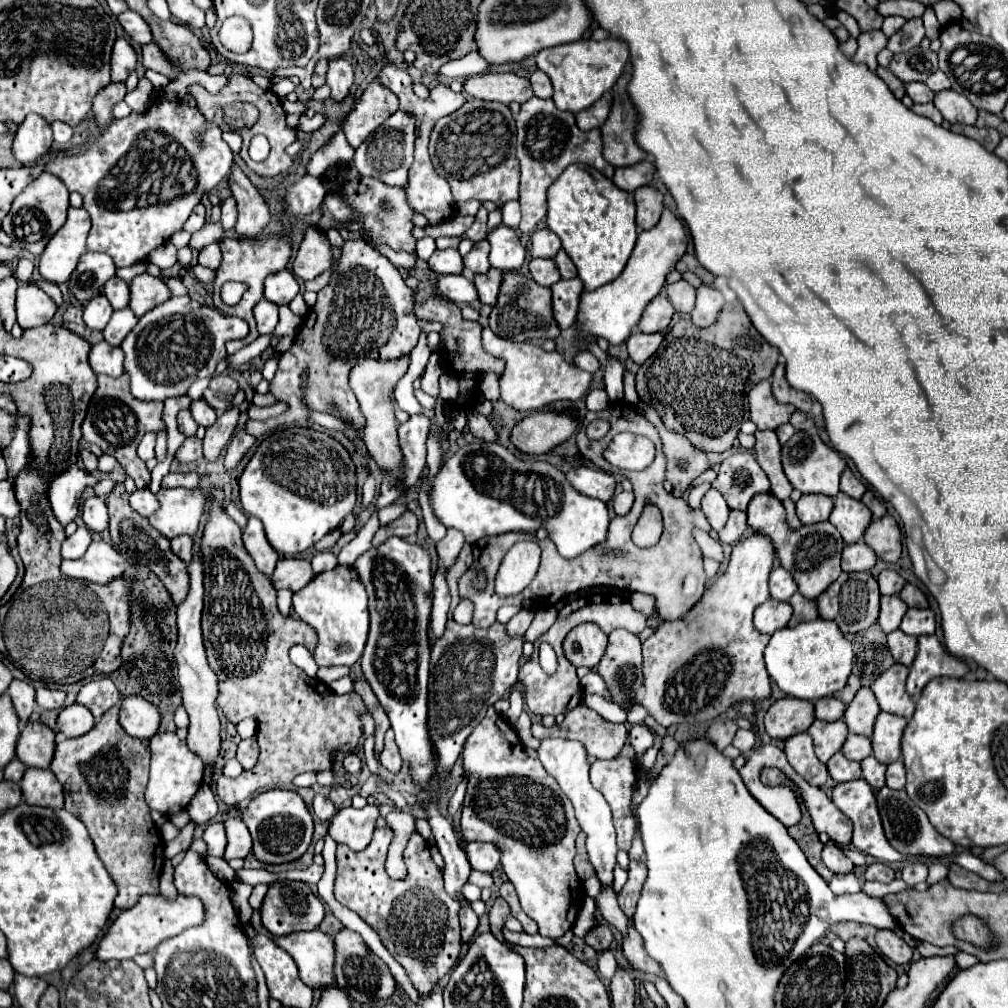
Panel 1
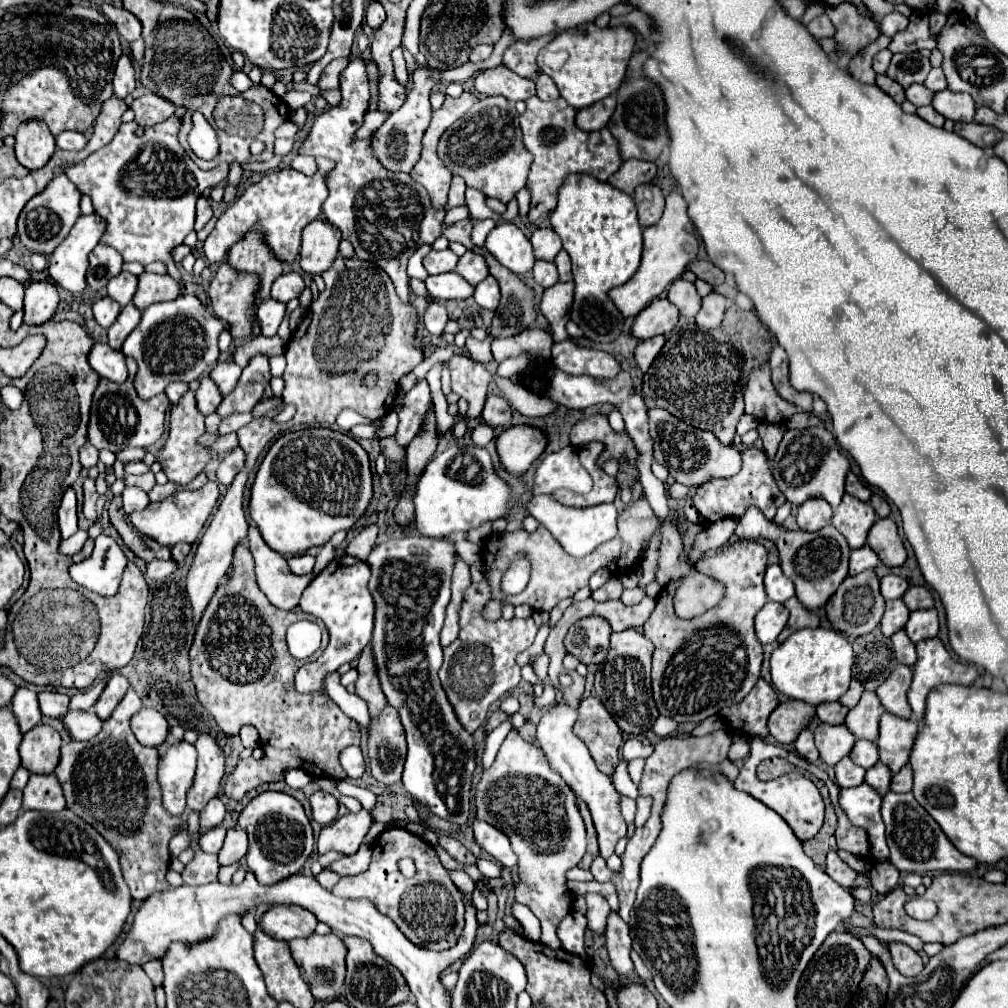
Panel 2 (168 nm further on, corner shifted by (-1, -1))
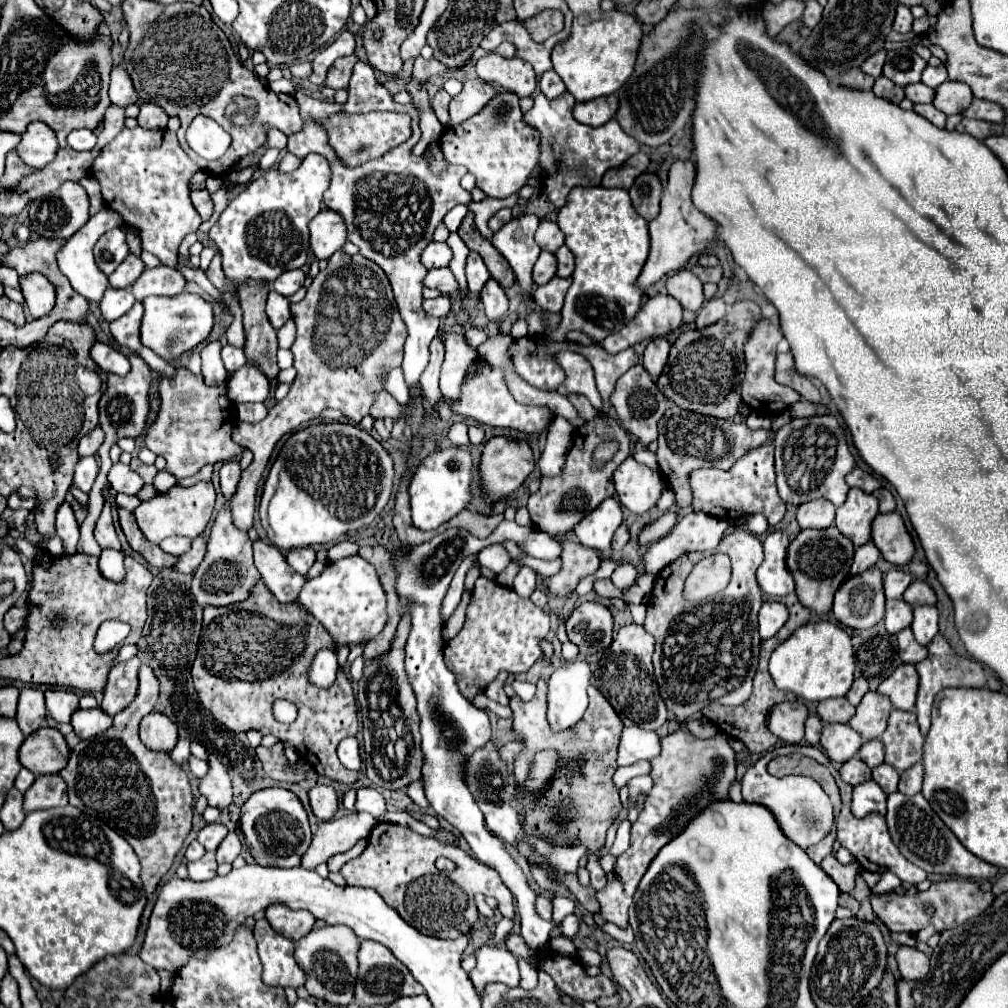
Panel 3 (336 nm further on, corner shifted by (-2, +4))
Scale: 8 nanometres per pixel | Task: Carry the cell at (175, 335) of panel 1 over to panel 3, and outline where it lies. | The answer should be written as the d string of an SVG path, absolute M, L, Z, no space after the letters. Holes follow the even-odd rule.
M181 293L177 297L147 297L143 301L145 315L141 323L141 343L155 351L161 359L175 363L187 351L207 341L213 329L213 307L203 297L193 293Z

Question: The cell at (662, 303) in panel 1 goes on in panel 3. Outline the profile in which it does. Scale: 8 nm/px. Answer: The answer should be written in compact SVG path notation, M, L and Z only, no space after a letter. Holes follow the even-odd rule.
M655 295L617 335L609 335L601 341L601 347L609 353L619 353L649 337L663 337L681 325L681 305L671 295Z

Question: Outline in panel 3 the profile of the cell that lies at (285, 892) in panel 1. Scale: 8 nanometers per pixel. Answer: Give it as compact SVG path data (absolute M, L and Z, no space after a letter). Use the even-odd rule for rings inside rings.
M269 905L265 917L277 933L285 935L291 941L299 941L315 925L315 917L309 915L309 911L293 911L285 905Z

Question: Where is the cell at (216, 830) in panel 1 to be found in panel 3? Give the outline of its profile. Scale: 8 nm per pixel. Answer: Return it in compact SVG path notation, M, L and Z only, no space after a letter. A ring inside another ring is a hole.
M211 823L211 825L205 825L201 831L199 831L199 843L207 849L207 851L215 851L219 847L219 843L225 839L227 835L227 827L221 825L221 823Z

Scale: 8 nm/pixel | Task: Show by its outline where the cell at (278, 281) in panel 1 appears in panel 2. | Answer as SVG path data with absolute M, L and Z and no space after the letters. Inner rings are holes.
M288 272L288 274L278 276L278 280L272 284L270 296L272 296L274 300L286 304L286 302L290 302L292 298L298 298L300 292L304 290L304 286L306 286L306 284L304 284L304 280L302 280L300 274Z

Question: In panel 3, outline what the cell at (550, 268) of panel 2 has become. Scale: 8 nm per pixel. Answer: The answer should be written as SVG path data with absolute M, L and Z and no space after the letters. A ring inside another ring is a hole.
M541 251L535 267L533 267L533 281L537 285L545 285L547 281L551 281L555 277L555 271L557 271L557 261L555 261L555 255L549 253L549 251Z

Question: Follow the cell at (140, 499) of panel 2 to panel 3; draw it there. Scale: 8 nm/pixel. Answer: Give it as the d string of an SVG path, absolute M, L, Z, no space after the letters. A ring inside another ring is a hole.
M115 463L107 475L111 487L117 493L125 493L125 495L137 495L143 489L143 479L131 471L127 465L123 463Z

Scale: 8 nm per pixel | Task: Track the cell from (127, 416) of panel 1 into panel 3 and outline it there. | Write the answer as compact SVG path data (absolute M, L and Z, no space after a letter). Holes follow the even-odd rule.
M131 353L129 355L129 361L131 361L131 371L129 375L125 377L117 377L117 375L109 375L107 379L107 389L105 393L101 395L101 401L99 401L99 425L105 433L105 441L103 445L99 447L99 457L101 457L101 465L103 465L103 471L105 473L105 465L111 465L111 459L109 459L109 449L121 439L121 437L131 437L131 439L137 439L145 433L147 429L147 417L149 417L149 409L151 409L151 369L149 365L139 357L139 353Z

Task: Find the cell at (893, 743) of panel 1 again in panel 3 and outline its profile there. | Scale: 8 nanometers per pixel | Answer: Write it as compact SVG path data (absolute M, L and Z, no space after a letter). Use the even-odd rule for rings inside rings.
M893 709L887 721L887 729L881 735L881 743L885 747L885 763L899 771L909 769L913 763L921 761L923 741L925 737L919 731L915 713Z

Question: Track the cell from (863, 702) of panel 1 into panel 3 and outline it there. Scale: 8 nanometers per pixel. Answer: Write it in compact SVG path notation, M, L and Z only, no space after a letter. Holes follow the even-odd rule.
M869 691L863 695L861 703L857 705L857 713L851 717L849 725L865 741L879 739L887 727L889 711L891 711L891 701L877 691Z

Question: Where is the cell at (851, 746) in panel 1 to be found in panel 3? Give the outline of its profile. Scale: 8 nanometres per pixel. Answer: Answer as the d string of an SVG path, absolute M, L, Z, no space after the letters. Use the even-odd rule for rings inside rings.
M879 739L865 741L865 743L861 745L861 749L859 749L857 755L859 755L859 759L865 761L869 767L877 767L877 765L883 763L883 755L885 755L883 743L881 743Z

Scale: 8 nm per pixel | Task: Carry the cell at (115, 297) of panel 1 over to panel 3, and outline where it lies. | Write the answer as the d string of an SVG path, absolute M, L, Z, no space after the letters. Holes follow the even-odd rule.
M129 255L117 269L115 273L109 277L109 285L113 289L129 289L133 281L137 281L137 277L143 273L145 265L139 257Z

